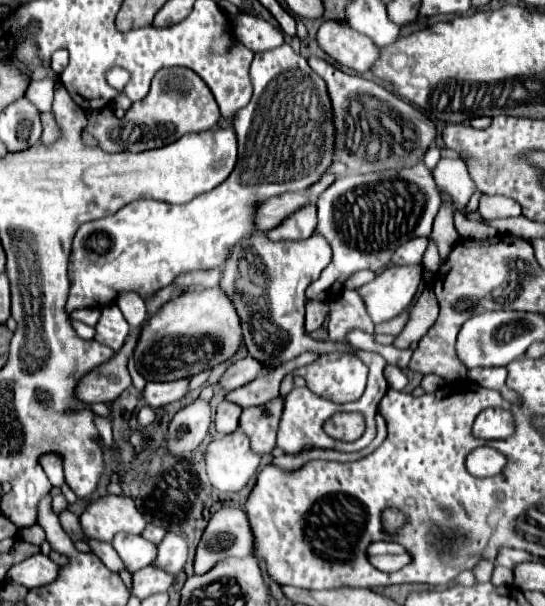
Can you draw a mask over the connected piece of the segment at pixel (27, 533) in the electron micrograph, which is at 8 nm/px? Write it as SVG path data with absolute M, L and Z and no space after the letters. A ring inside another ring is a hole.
M39 524L23 528L18 531L18 536L25 542L40 546L46 540L46 534Z

